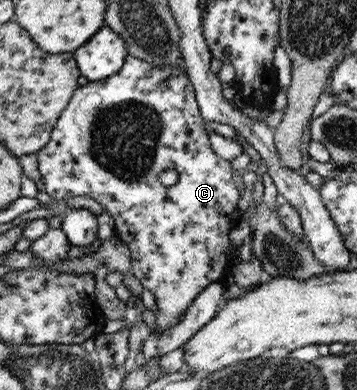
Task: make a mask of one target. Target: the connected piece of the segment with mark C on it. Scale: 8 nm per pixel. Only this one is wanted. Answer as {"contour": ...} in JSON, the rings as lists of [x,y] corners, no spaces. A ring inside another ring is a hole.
{"contour":[[[128,54],[119,74],[114,75],[108,80],[88,82],[87,85],[80,86],[72,94],[71,102],[68,103],[68,106],[63,110],[63,114],[60,115],[58,122],[54,125],[51,133],[51,141],[42,150],[38,151],[37,154],[40,179],[44,184],[45,192],[48,193],[50,198],[60,200],[77,195],[89,195],[92,199],[104,205],[104,211],[110,213],[114,218],[113,235],[118,236],[130,250],[131,272],[134,273],[134,276],[138,278],[138,281],[140,281],[144,288],[149,289],[155,295],[158,312],[155,313],[156,324],[152,328],[151,333],[156,333],[158,328],[166,329],[166,327],[174,327],[174,325],[183,319],[186,311],[188,311],[188,307],[192,305],[192,301],[196,299],[199,293],[202,293],[210,283],[221,281],[231,273],[231,266],[235,262],[236,255],[232,242],[230,242],[230,231],[232,231],[235,223],[242,218],[238,209],[241,192],[238,191],[235,182],[232,180],[233,169],[230,162],[214,153],[212,149],[208,133],[204,127],[203,118],[197,105],[195,89],[183,69],[156,66]],[[164,169],[174,169],[180,175],[180,181],[178,181],[177,185],[173,187],[160,185],[158,173]]]}

